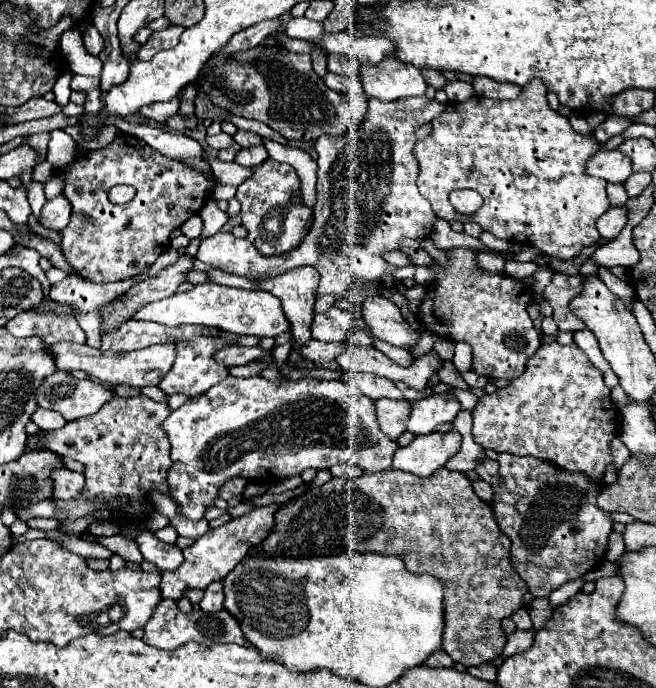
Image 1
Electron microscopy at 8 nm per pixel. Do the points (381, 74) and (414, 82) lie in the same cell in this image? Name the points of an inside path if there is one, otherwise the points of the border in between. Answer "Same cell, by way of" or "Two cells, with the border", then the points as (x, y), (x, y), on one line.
Same cell, by way of (397, 88)

